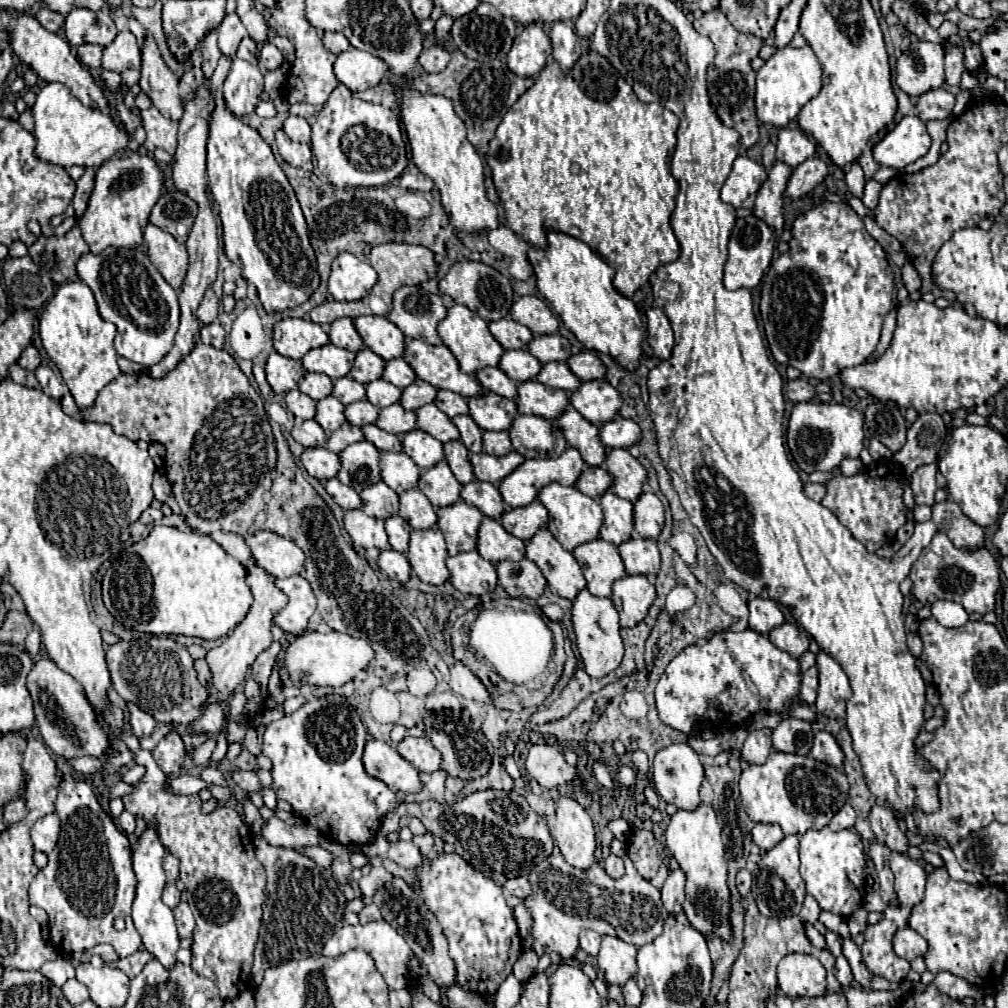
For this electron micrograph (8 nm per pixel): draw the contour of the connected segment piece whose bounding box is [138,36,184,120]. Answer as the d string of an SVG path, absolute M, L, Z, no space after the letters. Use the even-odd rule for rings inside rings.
M146 36L140 50L142 50L142 74L138 84L142 92L164 116L180 120L184 110L178 94L178 80L174 78L172 70L164 64L154 38Z

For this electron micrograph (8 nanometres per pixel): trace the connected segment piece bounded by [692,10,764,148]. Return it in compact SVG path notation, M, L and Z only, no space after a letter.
M720 10L706 12L700 20L694 20L692 26L698 34L708 36L714 44L714 50L716 50L714 66L708 68L708 76L706 76L708 96L710 96L710 102L716 110L716 116L722 120L722 124L726 124L728 128L734 128L740 134L740 146L742 148L750 148L760 138L758 118L754 112L754 78L756 78L756 72L750 68L750 60L754 56L758 56L760 48L764 46L764 40L756 38L752 34L738 32Z

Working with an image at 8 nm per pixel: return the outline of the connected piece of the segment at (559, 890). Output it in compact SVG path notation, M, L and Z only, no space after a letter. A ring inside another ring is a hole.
M560 852L550 854L546 860L542 860L530 870L528 880L532 886L532 894L524 900L524 904L530 908L534 918L532 936L534 936L534 950L538 956L558 954L564 960L574 958L574 954L580 948L578 934L586 928L598 930L596 924L598 920L606 920L608 924L612 924L616 936L634 946L644 946L662 934L660 890L654 888L642 876L638 876L626 852L622 859L625 874L618 880L612 880L596 860L590 868L578 870L566 864ZM642 910L644 910L644 922L642 922Z

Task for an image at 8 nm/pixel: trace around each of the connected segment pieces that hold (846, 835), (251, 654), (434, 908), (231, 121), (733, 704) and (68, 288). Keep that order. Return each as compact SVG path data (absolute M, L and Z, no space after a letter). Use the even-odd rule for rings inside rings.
M808 830L800 838L800 874L806 882L806 892L816 898L822 910L834 912L842 918L848 918L854 910L862 906L862 888L864 888L864 846L856 830Z
M250 558L250 562L252 564L248 568L246 584L250 586L250 590L254 594L254 602L252 602L246 618L224 638L224 642L206 654L206 662L210 664L210 670L214 676L212 682L206 686L210 692L208 702L224 702L234 692L234 688L240 682L244 682L244 676L246 676L250 664L256 660L256 656L262 650L266 650L272 644L272 634L270 634L272 620L288 602L288 596L280 588L276 588L274 576L270 576L264 568L260 568L252 558Z
M456 852L436 854L434 858L428 858L422 866L414 870L414 874L418 884L410 884L410 888L424 900L426 908L438 918L442 926L442 932L450 944L450 958L456 964L456 984L468 992L482 996L490 1006L494 1006L494 996L498 986L512 974L512 966L522 954L514 910L506 904L502 888L494 880L486 878L480 870L476 870Z
M216 98L216 110L212 114L208 134L208 188L218 204L224 252L228 260L242 270L242 278L256 286L264 310L274 314L304 304L318 290L320 274L316 272L316 254L308 238L308 226L302 208L286 174L274 160L270 146L248 124L244 124L232 112L226 112L222 98Z
M746 628L742 632L716 632L704 644L684 648L664 670L656 686L660 720L684 734L700 726L740 728L760 710L782 712L800 690L800 664L788 652L778 650L768 636Z
M66 282L58 286L54 298L46 304L40 316L40 338L44 350L58 366L80 410L92 408L100 390L120 376L114 336L116 326L100 318L94 294L84 282Z

